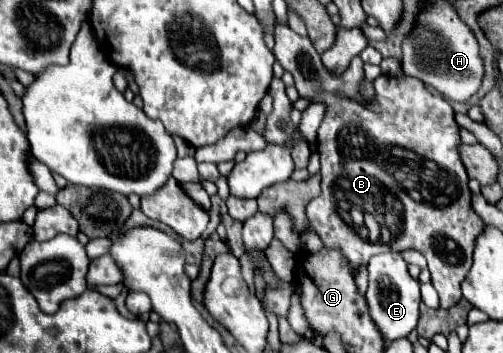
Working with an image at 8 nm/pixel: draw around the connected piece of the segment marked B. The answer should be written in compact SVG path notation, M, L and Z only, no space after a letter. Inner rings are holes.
M276 19L274 39L274 57L284 71L292 73L300 97L322 101L328 107L318 129L322 193L306 207L310 225L324 247L338 247L354 275L358 275L360 267L368 265L372 255L416 249L428 261L440 305L444 309L456 305L462 299L460 283L472 267L474 245L484 231L484 223L470 205L468 175L458 155L458 123L454 121L454 111L448 101L426 89L418 79L380 75L374 81L376 99L364 103L358 91L364 79L360 57L354 57L350 67L334 79L324 69L308 37L294 33ZM358 127L364 131L366 139L370 139L370 151L366 151L362 159L358 159L358 143L354 145L354 141L358 141ZM392 145L404 147L406 151L402 151L400 161L390 155L384 165L380 165L376 157L380 153L388 155Z

